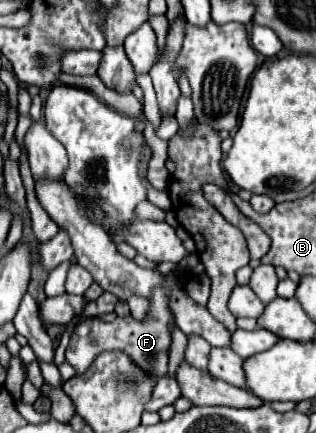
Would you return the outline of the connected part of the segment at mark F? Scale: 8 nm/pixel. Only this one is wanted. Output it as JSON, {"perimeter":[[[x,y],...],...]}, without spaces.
{"perimeter":[[[157,287],[153,291],[153,299],[149,303],[151,309],[145,321],[137,321],[133,317],[117,317],[113,323],[105,323],[99,319],[81,323],[71,335],[65,359],[77,369],[77,373],[83,373],[101,351],[121,349],[149,375],[153,377],[165,375],[167,373],[167,351],[171,345],[171,325],[175,325],[169,305],[167,305],[167,293],[169,293],[167,287]]]}

